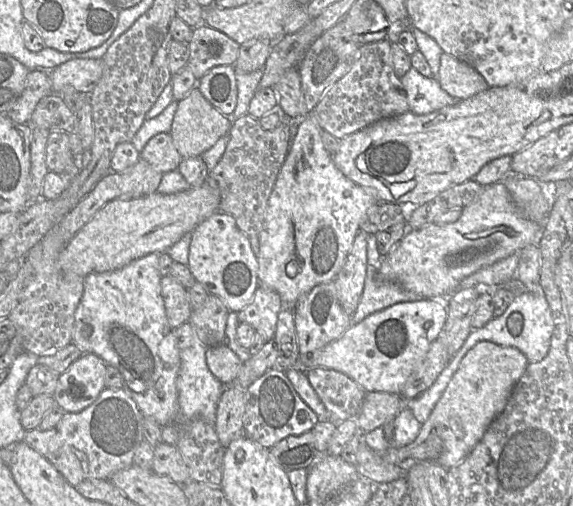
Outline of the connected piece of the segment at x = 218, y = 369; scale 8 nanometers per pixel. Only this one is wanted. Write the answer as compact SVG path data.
M226 343L207 348L206 362L211 373L222 384L230 385L240 372L243 362Z

